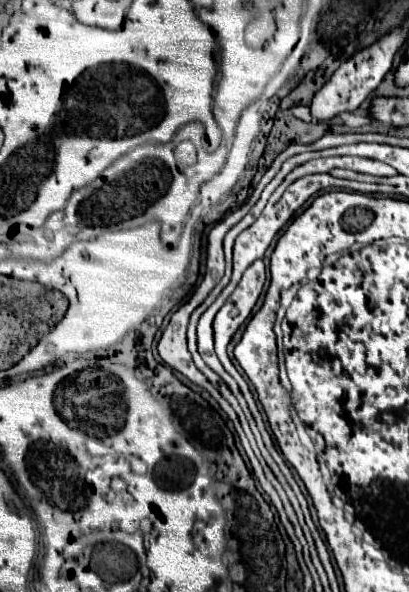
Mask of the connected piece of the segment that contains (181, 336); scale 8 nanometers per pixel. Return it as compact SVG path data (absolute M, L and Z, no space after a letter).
M187 303L173 313L167 329L163 331L161 341L159 341L159 345L157 345L159 355L161 355L161 359L163 359L169 367L173 367L173 369L177 369L179 373L183 373L189 381L193 381L195 385L207 389L209 393L215 393L213 385L211 385L211 383L205 379L205 375L193 365L193 359L191 359L191 353L189 353L187 341L185 341L185 331L187 331Z

